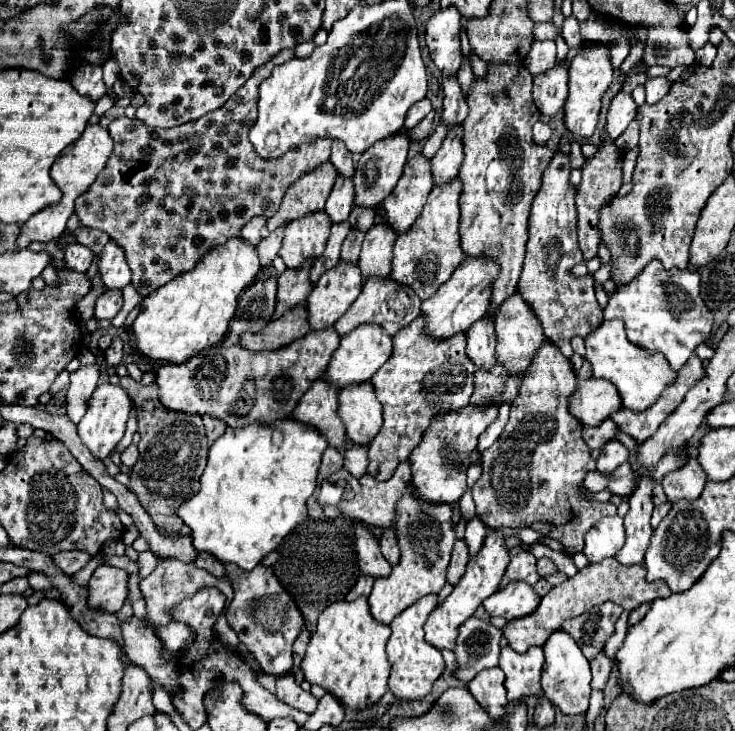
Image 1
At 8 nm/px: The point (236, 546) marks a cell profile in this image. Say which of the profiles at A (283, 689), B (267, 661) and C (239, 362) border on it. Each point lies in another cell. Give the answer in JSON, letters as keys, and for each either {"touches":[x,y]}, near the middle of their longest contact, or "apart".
{"A":"apart","B":{"touches":[241,567]},"C":{"touches":[250,424]}}

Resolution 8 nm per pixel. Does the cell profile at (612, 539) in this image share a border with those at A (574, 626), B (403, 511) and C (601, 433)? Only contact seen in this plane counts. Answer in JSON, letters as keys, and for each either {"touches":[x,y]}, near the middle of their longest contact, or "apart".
{"A":"apart","B":"apart","C":"apart"}

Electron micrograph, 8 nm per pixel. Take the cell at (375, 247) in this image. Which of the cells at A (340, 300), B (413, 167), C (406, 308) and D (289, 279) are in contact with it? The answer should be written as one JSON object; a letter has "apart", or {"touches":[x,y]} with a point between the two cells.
{"A":{"touches":[360,271]},"B":{"touches":[391,227]},"C":{"touches":[376,277]},"D":"apart"}

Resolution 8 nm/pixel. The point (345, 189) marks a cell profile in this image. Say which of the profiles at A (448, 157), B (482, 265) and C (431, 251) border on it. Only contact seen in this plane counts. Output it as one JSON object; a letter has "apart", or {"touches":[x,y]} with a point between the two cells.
{"A":"apart","B":"apart","C":"apart"}

